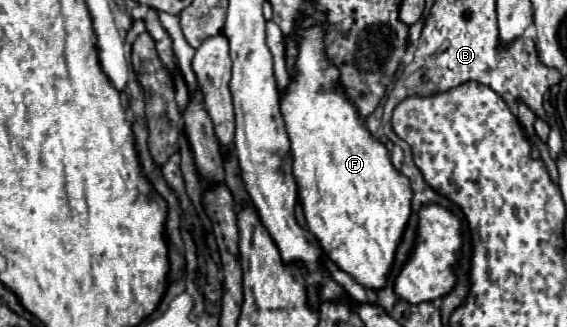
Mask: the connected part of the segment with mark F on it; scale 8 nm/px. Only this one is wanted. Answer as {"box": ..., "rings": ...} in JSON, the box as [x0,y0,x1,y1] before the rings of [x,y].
{"box":[280,25,412,291],"rings":[[[296,25],[296,35],[302,37],[300,55],[296,61],[298,77],[290,79],[288,93],[282,97],[280,109],[292,143],[298,199],[304,207],[308,229],[324,247],[328,259],[334,261],[338,269],[348,273],[364,289],[380,291],[386,287],[390,269],[394,265],[396,249],[402,241],[408,219],[412,215],[410,181],[394,169],[386,147],[380,141],[372,139],[368,129],[360,123],[356,107],[348,103],[344,89],[338,85],[340,73],[336,71],[336,67],[328,63],[324,55],[322,27],[316,25],[310,29],[302,29]]]}

